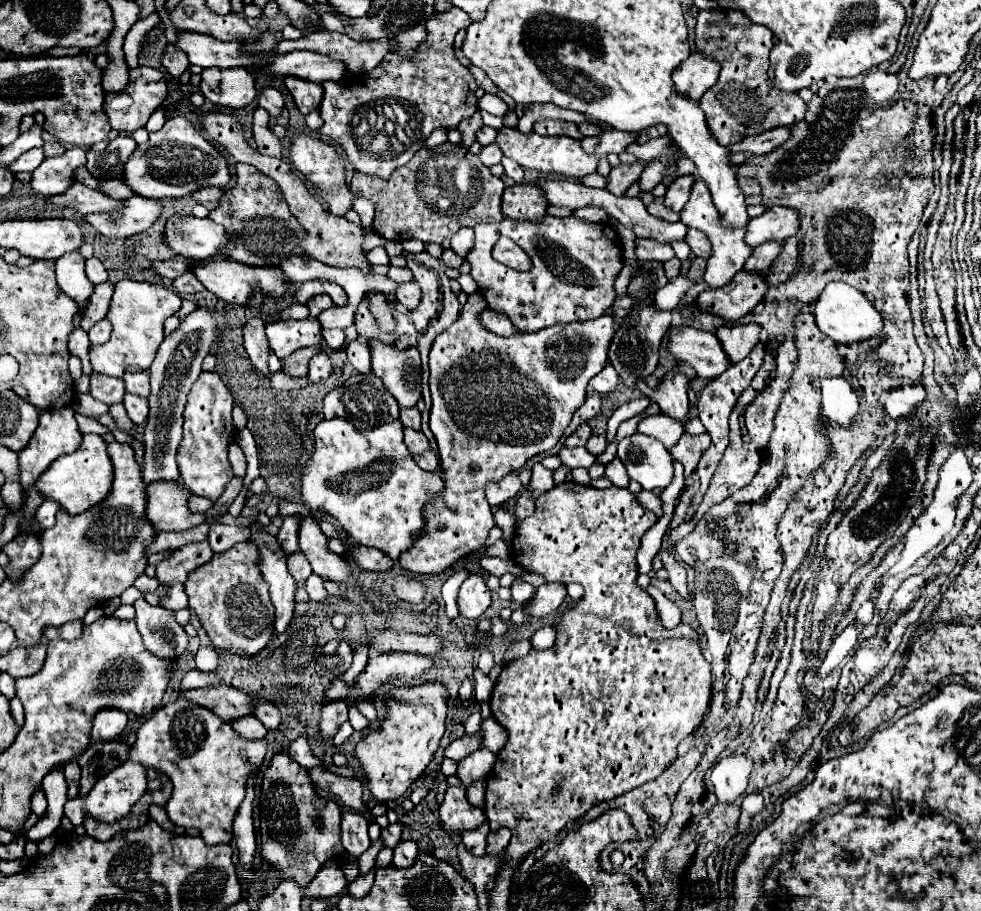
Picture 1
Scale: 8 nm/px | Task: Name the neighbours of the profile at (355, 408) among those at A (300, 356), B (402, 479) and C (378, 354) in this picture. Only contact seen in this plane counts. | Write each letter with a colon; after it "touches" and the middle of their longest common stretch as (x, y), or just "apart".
A: apart
B: touches (356, 427)
C: touches (387, 388)

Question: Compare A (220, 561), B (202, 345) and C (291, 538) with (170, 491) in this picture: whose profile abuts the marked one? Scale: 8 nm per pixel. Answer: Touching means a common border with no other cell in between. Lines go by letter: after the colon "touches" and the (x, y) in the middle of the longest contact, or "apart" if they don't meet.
A: apart
B: touches (163, 481)
C: apart

